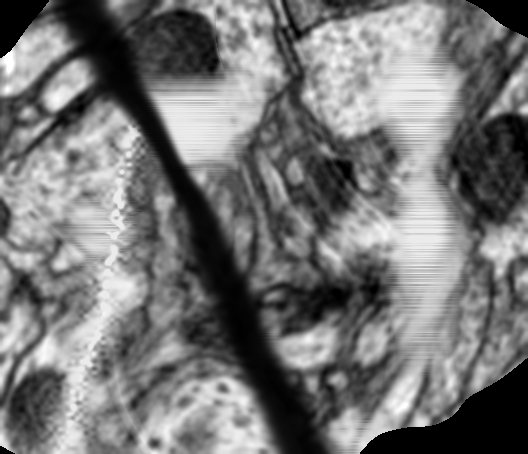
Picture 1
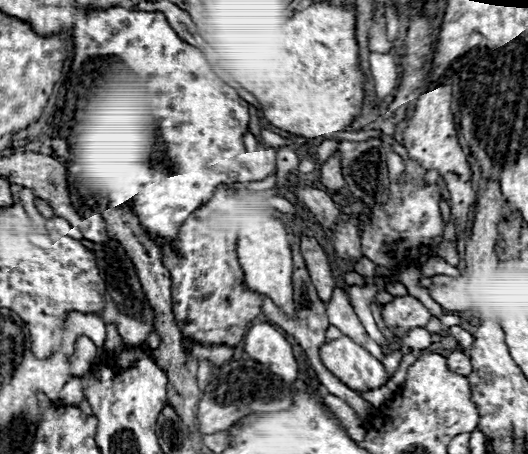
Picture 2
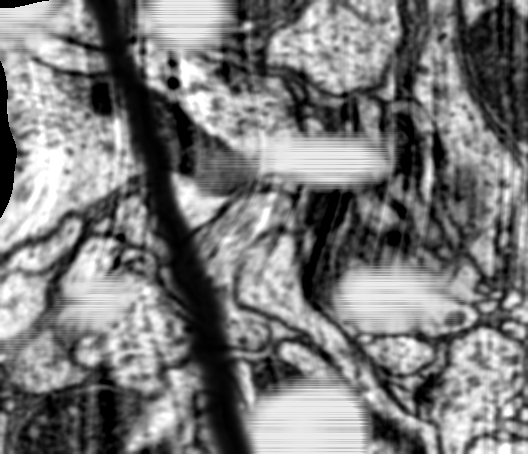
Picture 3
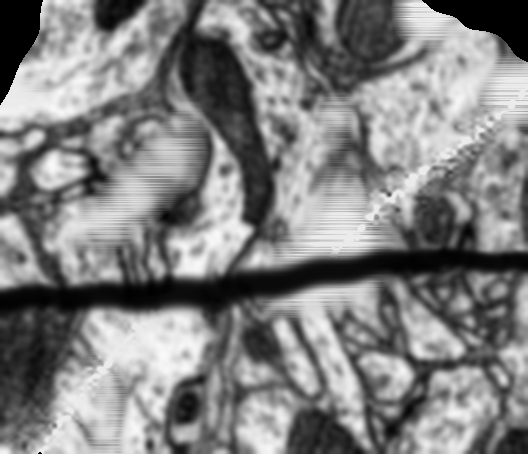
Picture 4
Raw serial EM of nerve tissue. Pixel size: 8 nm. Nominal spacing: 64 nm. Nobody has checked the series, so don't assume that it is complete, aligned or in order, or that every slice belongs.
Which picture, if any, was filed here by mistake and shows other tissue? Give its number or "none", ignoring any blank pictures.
none

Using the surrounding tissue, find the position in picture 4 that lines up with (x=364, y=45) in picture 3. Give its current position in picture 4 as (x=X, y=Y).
(x=427, y=131)

